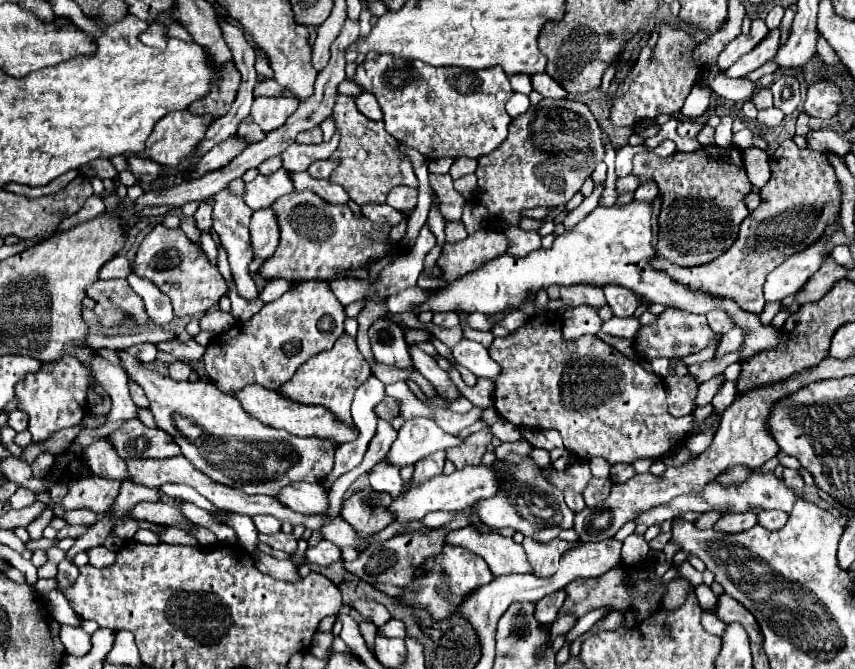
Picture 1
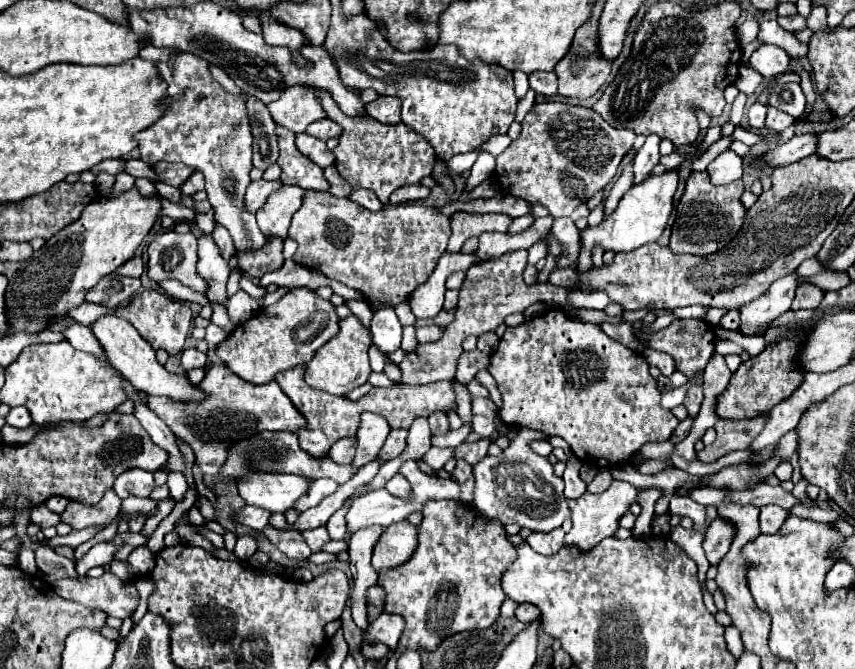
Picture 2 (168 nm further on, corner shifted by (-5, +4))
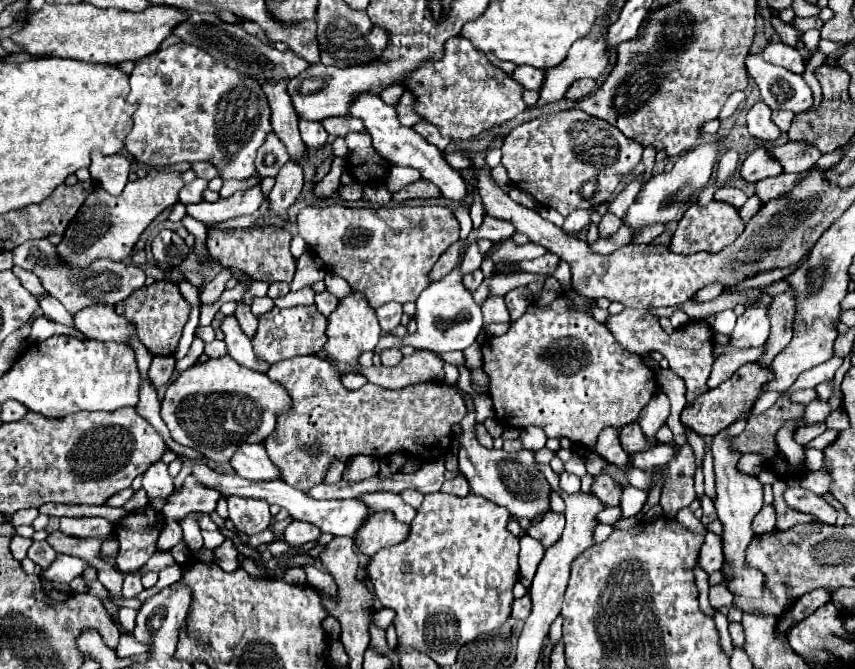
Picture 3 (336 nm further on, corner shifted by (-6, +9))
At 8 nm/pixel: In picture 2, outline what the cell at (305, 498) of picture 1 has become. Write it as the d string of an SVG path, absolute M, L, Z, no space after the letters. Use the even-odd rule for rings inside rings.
M254 472L250 478L238 482L238 492L246 500L246 504L266 508L270 512L286 512L292 508L300 496L304 496L310 488L310 480L296 476L296 474L264 474L264 472Z

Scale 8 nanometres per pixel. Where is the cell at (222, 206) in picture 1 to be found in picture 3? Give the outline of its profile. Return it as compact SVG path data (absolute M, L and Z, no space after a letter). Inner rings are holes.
M177 43L139 59L129 77L129 85L131 91L127 101L135 103L137 111L133 113L133 127L123 143L137 161L151 167L165 167L184 161L209 162L221 171L223 179L241 181L255 173L255 153L267 135L273 133L271 107L267 105L267 97L255 77L235 73L195 45Z

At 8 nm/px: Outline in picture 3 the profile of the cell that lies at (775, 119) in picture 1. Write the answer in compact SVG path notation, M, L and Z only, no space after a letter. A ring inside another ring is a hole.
M773 111L773 123L781 129L781 131L787 131L791 121L793 121L793 113L791 111Z

